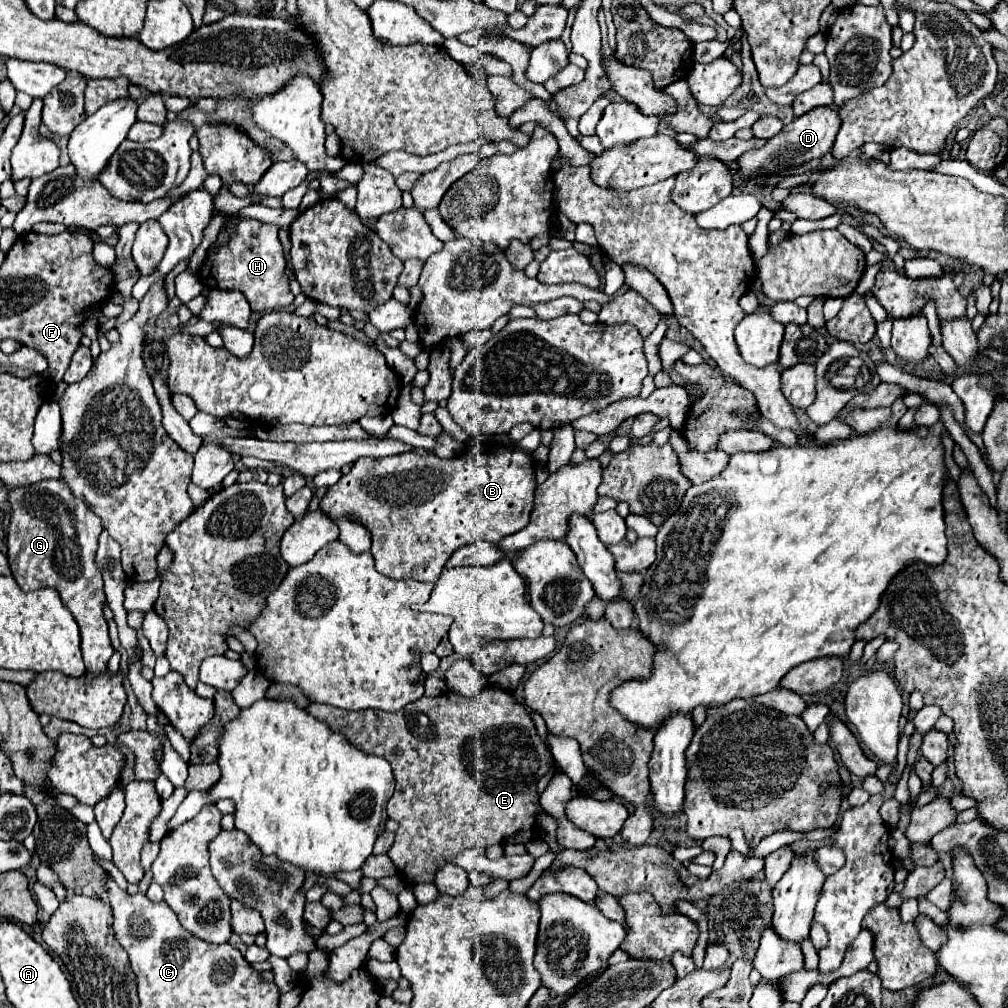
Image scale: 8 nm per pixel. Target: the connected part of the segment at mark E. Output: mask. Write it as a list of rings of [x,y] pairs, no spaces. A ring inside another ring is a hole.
[[[495,685],[483,687],[475,697],[457,693],[443,693],[433,699],[423,697],[397,713],[375,709],[343,711],[323,703],[313,703],[307,711],[315,719],[327,723],[331,731],[343,733],[359,751],[385,757],[391,763],[397,785],[387,803],[387,815],[399,823],[399,829],[387,855],[395,863],[399,875],[409,881],[409,887],[433,883],[435,873],[465,849],[487,849],[505,843],[519,831],[539,831],[537,819],[543,815],[543,807],[539,805],[537,781],[547,773],[561,773],[527,711],[509,691]]]

